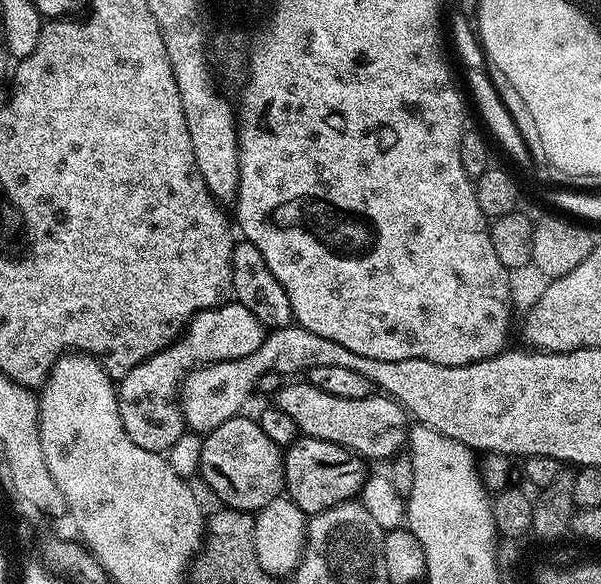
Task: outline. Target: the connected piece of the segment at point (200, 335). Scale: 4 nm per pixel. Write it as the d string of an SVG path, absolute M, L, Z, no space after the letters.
M226 303L213 309L202 309L189 320L181 336L172 345L151 355L146 361L130 364L120 374L121 381L119 377L116 390L119 419L123 419L123 427L127 435L131 435L131 443L160 454L168 451L187 431L185 412L179 400L185 378L204 365L251 355L251 351L261 346L265 335L266 330L259 319L255 319L247 307Z

